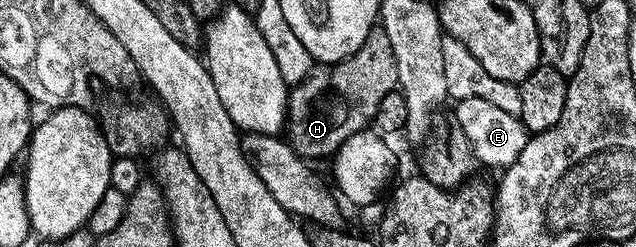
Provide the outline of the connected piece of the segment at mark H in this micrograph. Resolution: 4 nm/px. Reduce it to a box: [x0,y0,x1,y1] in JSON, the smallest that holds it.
[287,28,397,160]

